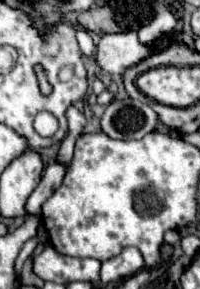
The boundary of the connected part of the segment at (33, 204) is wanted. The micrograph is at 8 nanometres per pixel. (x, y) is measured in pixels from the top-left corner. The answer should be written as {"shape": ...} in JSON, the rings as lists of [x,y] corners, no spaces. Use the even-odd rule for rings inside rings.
{"shape":[[[56,159],[50,161],[50,163],[46,163],[44,175],[42,175],[38,187],[32,191],[32,195],[30,195],[28,203],[26,203],[26,211],[28,211],[28,213],[40,213],[42,203],[62,185],[62,179],[64,179],[64,175],[66,175],[68,171],[70,171],[70,165],[60,163],[60,161],[56,161]]]}

